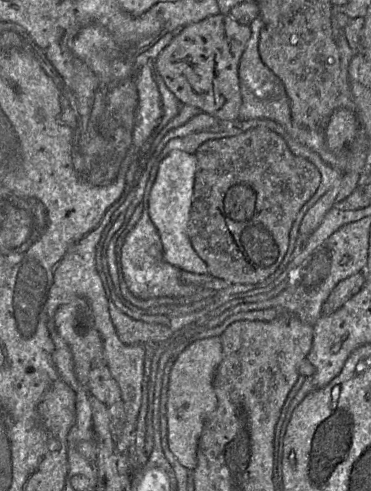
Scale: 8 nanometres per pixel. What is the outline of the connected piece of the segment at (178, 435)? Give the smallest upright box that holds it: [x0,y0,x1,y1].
[167,337,222,472]

